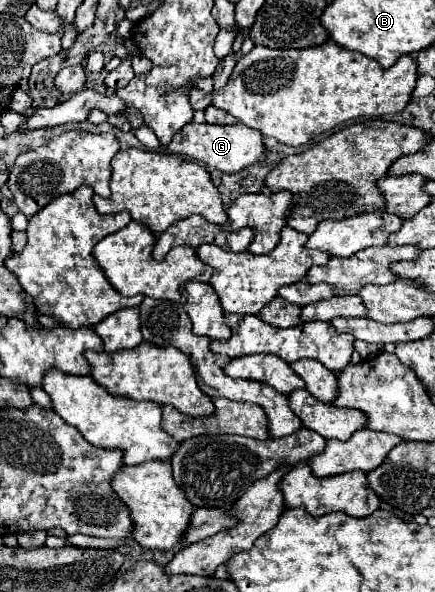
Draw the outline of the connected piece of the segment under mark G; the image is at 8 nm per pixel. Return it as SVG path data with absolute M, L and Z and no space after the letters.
M189 123L183 127L173 141L167 147L171 153L183 155L183 157L193 157L193 161L205 163L213 169L219 169L223 173L237 173L249 165L253 165L261 155L263 155L263 137L259 131L253 131L251 127L245 127L243 123L235 125L197 125Z

